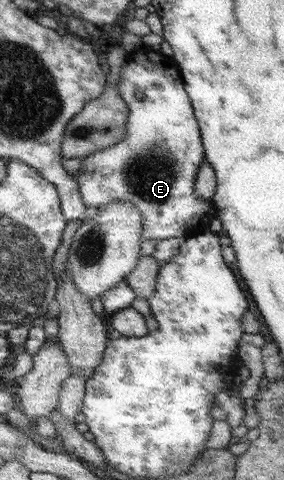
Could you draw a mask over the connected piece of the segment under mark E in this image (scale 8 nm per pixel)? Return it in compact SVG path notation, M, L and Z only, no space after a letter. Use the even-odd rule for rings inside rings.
M141 47L129 54L128 61L120 70L116 87L129 107L126 120L127 134L116 145L82 158L80 176L72 176L79 187L82 203L96 210L108 203L118 203L118 200L130 203L142 218L142 239L146 240L154 239L158 242L170 237L186 239L200 235L202 231L208 231L210 219L216 217L214 205L208 201L198 200L193 190L196 170L205 152L193 106L189 102L184 80L178 73L175 63L158 50ZM136 91L142 93L141 99L134 96Z

